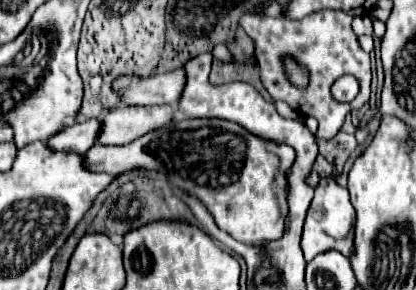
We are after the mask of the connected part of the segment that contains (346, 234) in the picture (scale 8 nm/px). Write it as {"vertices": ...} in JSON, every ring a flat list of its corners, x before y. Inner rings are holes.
{"vertices":[[333,176,323,178,315,186,315,198,309,206,305,228,303,228,301,246,303,246,303,252,305,252,305,260,309,262,317,254,327,252,327,250,337,250,345,256,351,256,353,254,353,222,355,222,355,210,349,202,347,188,339,186]]}

